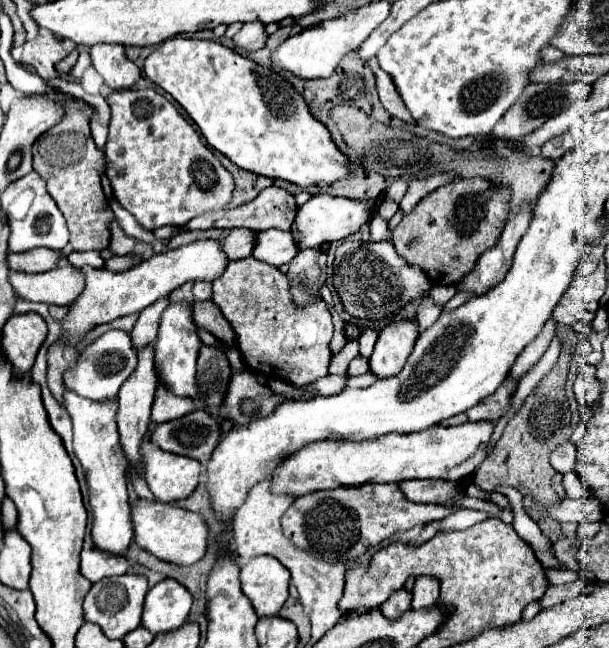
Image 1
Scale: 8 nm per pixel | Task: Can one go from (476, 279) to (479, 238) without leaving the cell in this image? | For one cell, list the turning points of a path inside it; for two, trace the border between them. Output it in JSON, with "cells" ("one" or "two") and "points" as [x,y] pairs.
{"cells":"two","points":[[456,285],[457,282],[460,282],[473,270],[480,255],[497,243],[509,218]]}

